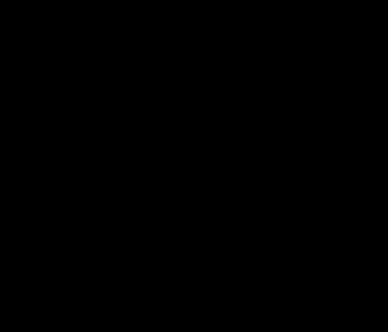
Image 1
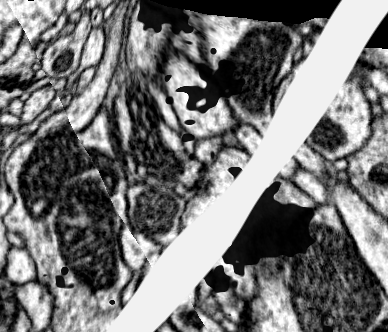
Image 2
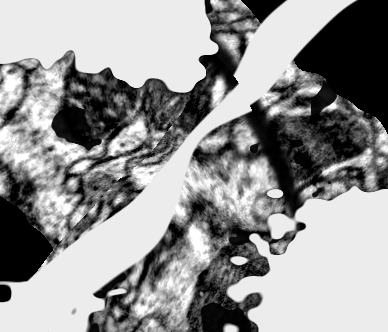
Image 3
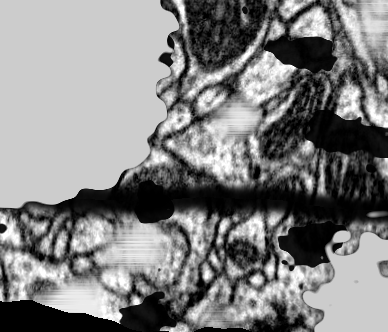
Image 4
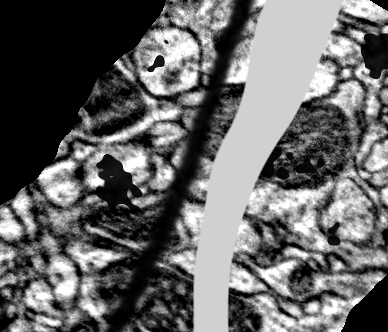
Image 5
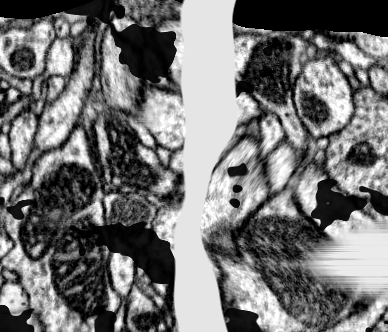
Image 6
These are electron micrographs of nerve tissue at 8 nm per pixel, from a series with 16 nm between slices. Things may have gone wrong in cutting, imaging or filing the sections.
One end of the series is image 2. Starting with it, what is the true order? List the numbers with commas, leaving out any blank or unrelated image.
2, 6, 3, 5, 4

